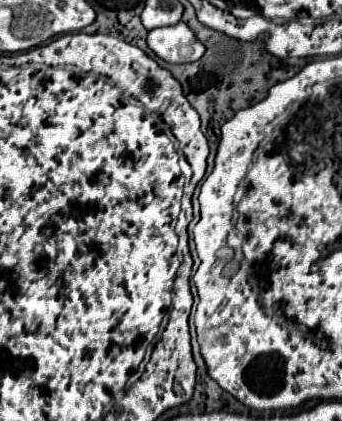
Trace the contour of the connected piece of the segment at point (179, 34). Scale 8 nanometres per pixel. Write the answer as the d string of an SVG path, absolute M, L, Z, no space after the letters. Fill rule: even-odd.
M182 21L148 31L148 47L168 63L192 63L204 55L204 45Z

